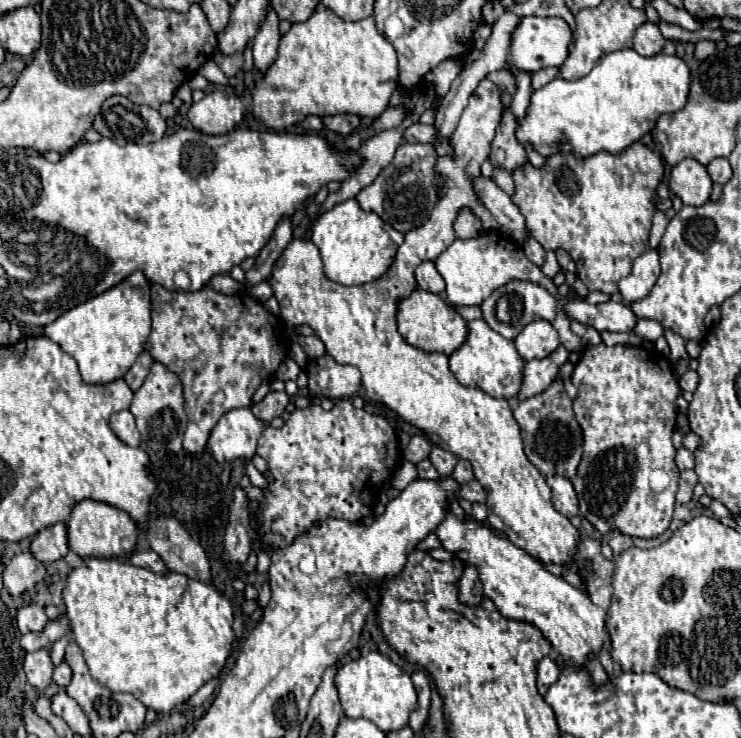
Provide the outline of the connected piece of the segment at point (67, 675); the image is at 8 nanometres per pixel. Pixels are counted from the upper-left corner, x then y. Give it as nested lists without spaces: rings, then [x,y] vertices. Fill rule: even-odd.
[[[62,661],[62,663],[54,669],[52,681],[54,681],[54,683],[58,683],[60,687],[66,687],[66,685],[70,683],[70,679],[72,679],[72,669],[70,669],[70,665],[68,665],[66,661]]]

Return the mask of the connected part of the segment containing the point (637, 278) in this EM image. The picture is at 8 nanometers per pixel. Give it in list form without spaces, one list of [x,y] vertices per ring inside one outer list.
[[[650,249],[644,255],[640,255],[634,265],[632,265],[632,273],[628,277],[624,277],[618,285],[620,285],[620,295],[622,301],[626,305],[644,299],[650,289],[654,287],[656,279],[660,275],[660,263],[658,263],[658,251]]]

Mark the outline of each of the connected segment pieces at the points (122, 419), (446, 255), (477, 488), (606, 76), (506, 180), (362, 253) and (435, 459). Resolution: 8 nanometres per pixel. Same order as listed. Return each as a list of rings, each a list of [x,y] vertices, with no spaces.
[[[118,411],[118,413],[112,413],[110,417],[110,429],[114,431],[114,435],[130,445],[130,447],[138,447],[140,443],[140,433],[136,429],[136,423],[134,423],[134,417],[130,411]]]
[[[486,231],[474,239],[468,241],[460,241],[456,239],[444,253],[440,253],[440,257],[436,259],[436,267],[440,271],[440,275],[446,281],[446,301],[450,305],[480,305],[486,297],[490,297],[490,293],[510,281],[532,281],[532,283],[540,283],[540,287],[544,287],[548,293],[552,293],[558,301],[560,307],[558,315],[554,319],[554,327],[560,335],[560,343],[568,349],[568,351],[580,351],[580,337],[576,337],[570,331],[570,317],[564,311],[566,305],[566,297],[558,295],[558,287],[554,285],[552,277],[544,275],[540,267],[536,267],[526,255],[522,245],[516,245],[516,241],[508,241],[508,237],[504,237],[498,231]]]
[[[470,481],[470,483],[464,483],[460,487],[460,497],[468,499],[472,503],[484,503],[486,501],[486,489],[478,481]]]
[[[634,49],[614,51],[610,55],[604,55],[588,75],[574,81],[558,77],[548,85],[544,85],[542,89],[534,91],[526,115],[518,121],[516,139],[524,147],[532,145],[544,157],[550,157],[552,153],[558,151],[560,137],[572,147],[574,155],[580,159],[590,157],[598,151],[620,153],[620,149],[626,149],[628,145],[632,145],[632,141],[638,141],[640,137],[650,133],[656,127],[656,121],[662,113],[680,111],[688,97],[688,87],[690,87],[690,69],[676,55],[658,53],[652,57],[642,57]]]
[[[496,167],[496,169],[494,169],[494,181],[496,181],[496,185],[498,185],[500,189],[504,189],[504,193],[508,193],[510,197],[514,195],[514,179],[512,179],[512,175],[510,175],[506,169]]]
[[[354,199],[336,205],[312,223],[312,243],[320,249],[326,277],[348,287],[380,279],[390,269],[402,241],[404,235],[400,231],[392,229],[376,213],[362,211]]]
[[[432,447],[430,461],[432,461],[432,465],[436,467],[436,471],[438,471],[440,475],[452,475],[458,459],[456,459],[450,451],[446,451],[446,449],[442,449],[442,447]]]

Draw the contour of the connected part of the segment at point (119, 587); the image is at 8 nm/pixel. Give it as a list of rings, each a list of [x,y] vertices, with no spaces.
[[[88,557],[66,577],[62,601],[74,641],[82,649],[92,677],[114,693],[132,693],[156,713],[170,713],[186,703],[208,679],[220,673],[230,657],[234,639],[230,601],[214,585],[194,581],[180,573],[160,577],[122,559]]]

